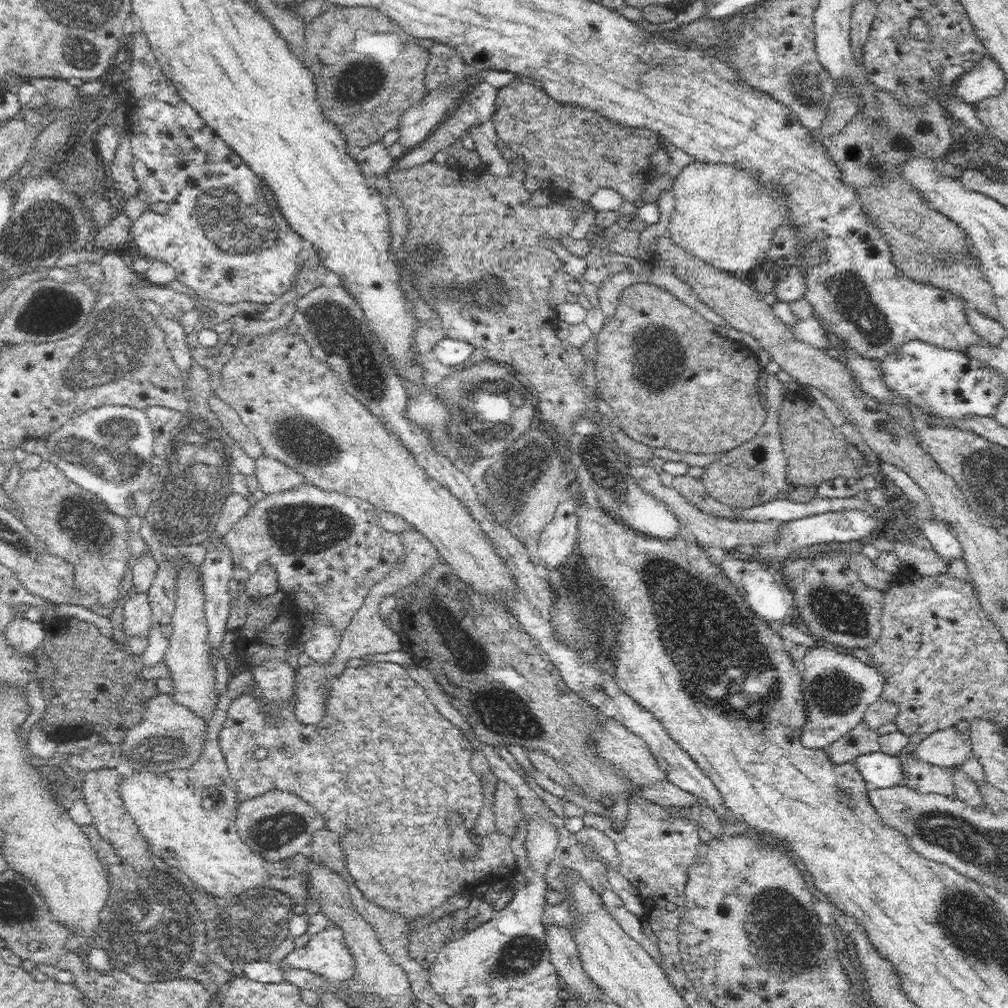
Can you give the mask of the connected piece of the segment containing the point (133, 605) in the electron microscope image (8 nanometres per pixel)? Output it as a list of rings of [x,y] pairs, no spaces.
[[[130,590],[120,604],[124,610],[124,635],[136,636],[137,634],[147,639],[151,624],[154,622],[148,594],[134,593]]]

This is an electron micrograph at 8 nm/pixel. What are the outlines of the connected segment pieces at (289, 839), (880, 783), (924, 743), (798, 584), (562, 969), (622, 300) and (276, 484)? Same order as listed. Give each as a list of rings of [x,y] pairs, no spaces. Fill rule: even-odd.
[[[272,789],[257,797],[239,801],[236,826],[239,836],[257,855],[277,863],[298,852],[307,852],[314,834],[326,824],[325,818],[297,794]]]
[[[880,750],[868,752],[868,754],[858,754],[855,762],[863,776],[867,790],[902,785],[904,773],[902,773],[902,763],[898,757]]]
[[[955,725],[929,734],[911,752],[911,757],[916,760],[950,767],[958,767],[972,756],[969,730],[964,734]]]
[[[840,554],[837,560],[819,561],[814,564],[782,564],[782,573],[788,576],[787,586],[793,594],[798,617],[803,629],[818,639],[821,643],[831,647],[838,645],[844,648],[864,648],[867,650],[871,644],[880,636],[884,593],[869,589],[861,581],[856,572],[849,568],[850,554]]]
[[[548,924],[546,928],[546,944],[548,945],[552,964],[555,966],[566,990],[573,992],[583,1003],[598,1000],[599,986],[585,973],[580,957],[578,944],[574,934],[563,926]]]
[[[636,283],[625,288],[617,299],[617,308],[613,316],[604,320],[600,332],[597,334],[595,356],[595,375],[597,380],[598,401],[606,408],[612,419],[622,431],[630,438],[644,442],[652,448],[668,448],[678,452],[694,452],[694,454],[709,454],[726,452],[744,444],[753,436],[756,436],[760,427],[764,424],[767,411],[762,407],[760,393],[758,393],[758,374],[762,370],[758,364],[757,352],[742,341],[722,337],[714,330],[714,324],[704,318],[698,311],[683,303],[666,289],[662,289],[652,283]]]
[[[264,454],[255,459],[255,472],[258,488],[266,495],[290,490],[295,484],[304,483],[302,476],[284,463]]]

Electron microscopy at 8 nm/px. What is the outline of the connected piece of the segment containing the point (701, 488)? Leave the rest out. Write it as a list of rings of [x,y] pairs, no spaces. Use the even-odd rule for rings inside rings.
[[[688,474],[673,477],[672,486],[689,503],[696,505],[702,512],[716,514],[720,518],[732,519],[736,508],[720,503],[710,496],[700,478]]]

